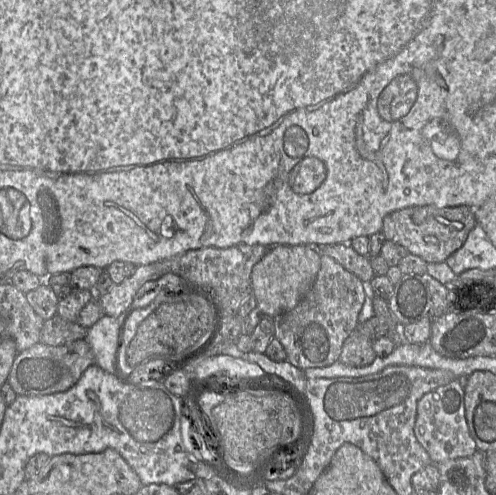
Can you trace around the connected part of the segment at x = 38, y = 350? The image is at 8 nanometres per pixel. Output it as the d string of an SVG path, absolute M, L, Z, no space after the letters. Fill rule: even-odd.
M86 339L58 346L39 342L17 353L8 383L18 396L42 396L64 392L73 387L92 364L94 364L94 353Z

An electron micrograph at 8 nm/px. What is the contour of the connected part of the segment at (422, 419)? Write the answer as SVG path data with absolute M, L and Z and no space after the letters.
M456 379L425 394L417 403L414 434L435 464L469 457L478 450L467 424L464 394L464 380Z

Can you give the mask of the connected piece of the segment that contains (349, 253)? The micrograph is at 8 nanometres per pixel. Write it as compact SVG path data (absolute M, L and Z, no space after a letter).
M336 244L314 246L319 255L327 255L333 258L347 271L358 277L364 284L368 284L375 276L369 256L358 254L350 244Z

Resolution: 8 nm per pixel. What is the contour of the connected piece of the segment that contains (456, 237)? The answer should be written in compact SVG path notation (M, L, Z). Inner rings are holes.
M417 206L387 214L383 219L382 232L386 240L401 245L427 263L442 263L463 246L475 225L475 211L469 206Z

